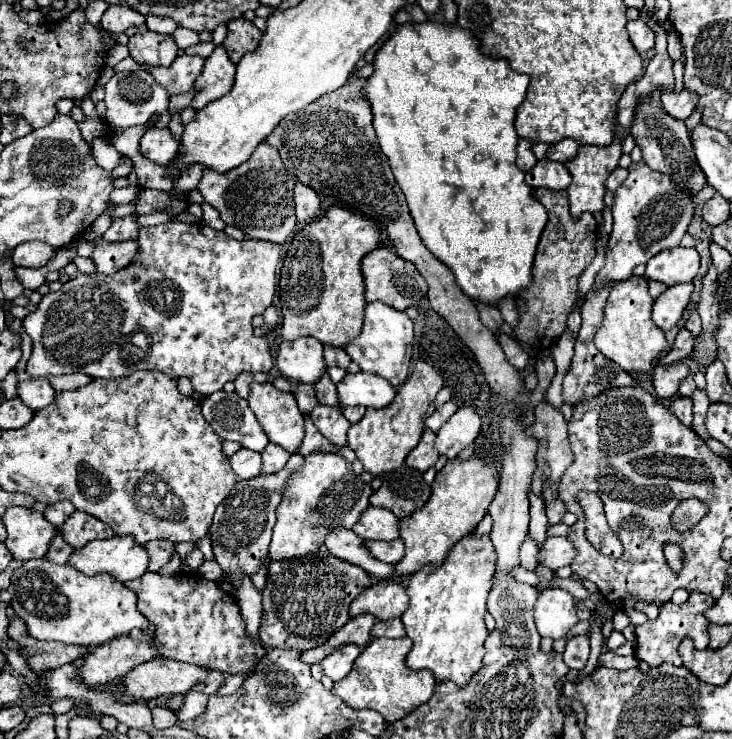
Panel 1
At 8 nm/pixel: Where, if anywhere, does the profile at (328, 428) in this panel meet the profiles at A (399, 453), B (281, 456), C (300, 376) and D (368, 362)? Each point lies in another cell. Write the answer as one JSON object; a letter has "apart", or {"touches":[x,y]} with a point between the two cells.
{"A":{"touches":[346,434]},"B":"apart","C":"apart","D":"apart"}

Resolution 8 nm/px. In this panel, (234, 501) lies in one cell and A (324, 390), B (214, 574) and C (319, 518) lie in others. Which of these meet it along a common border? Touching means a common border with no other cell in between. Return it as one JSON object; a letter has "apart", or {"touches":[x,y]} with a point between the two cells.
{"A":"apart","B":{"touches":[219,566]},"C":{"touches":[279,504]}}

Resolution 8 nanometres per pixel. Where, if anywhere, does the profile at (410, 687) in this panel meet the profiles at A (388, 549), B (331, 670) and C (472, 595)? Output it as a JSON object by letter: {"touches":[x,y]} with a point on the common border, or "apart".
{"A":"apart","B":{"touches":[350,669]},"C":{"touches":[416,669]}}

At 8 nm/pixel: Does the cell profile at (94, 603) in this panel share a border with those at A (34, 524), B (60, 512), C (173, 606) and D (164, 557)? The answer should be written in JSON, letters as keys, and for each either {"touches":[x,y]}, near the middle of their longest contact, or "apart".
{"A":{"touches":[32,559]},"B":"apart","C":{"touches":[136,603]},"D":"apart"}

